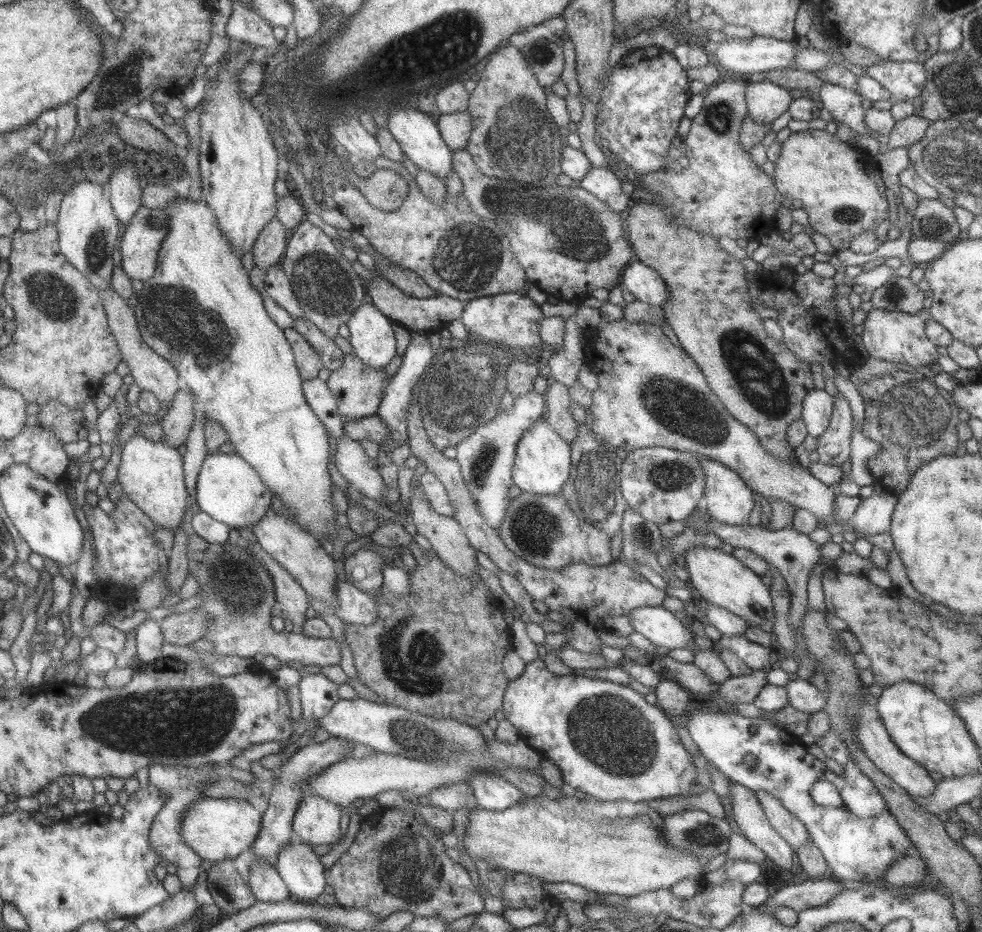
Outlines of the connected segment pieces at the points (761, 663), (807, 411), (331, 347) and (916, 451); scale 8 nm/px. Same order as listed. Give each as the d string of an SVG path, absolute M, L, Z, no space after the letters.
M743 635L721 636L718 641L713 642L711 648L730 650L751 670L768 669L772 662L773 649L749 642Z
M814 389L805 396L800 419L805 423L806 434L815 438L821 436L830 423L833 398L827 392Z
M299 317L294 320L292 328L315 350L324 369L337 370L343 364L345 355L333 343L333 339L324 336L309 320Z
M922 365L908 372L889 372L889 374L869 377L857 384L856 389L865 406L861 434L870 442L881 446L875 456L867 460L867 469L875 478L874 482L879 482L886 490L900 494L905 490L911 476L922 468L923 464L937 457L953 455L960 443L958 407L953 401L953 395L933 384L931 378L934 376L930 366Z

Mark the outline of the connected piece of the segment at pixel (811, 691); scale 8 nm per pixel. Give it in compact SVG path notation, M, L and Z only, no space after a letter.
M791 677L784 688L788 696L788 704L799 712L810 715L826 706L826 692L819 690L807 680Z

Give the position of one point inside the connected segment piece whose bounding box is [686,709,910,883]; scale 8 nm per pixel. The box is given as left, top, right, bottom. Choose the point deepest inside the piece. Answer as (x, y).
(859, 840)

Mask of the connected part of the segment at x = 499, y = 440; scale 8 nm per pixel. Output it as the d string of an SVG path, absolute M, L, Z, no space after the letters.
M534 391L527 392L513 400L511 410L506 412L499 410L489 422L478 426L455 446L456 458L454 460L460 468L463 483L474 500L477 512L485 518L487 526L497 534L498 524L503 518L504 508L509 500L507 490L513 484L511 468L515 460L515 445L523 431L539 420L543 414L545 414L544 396Z

